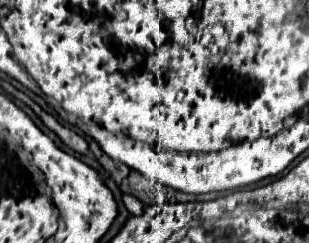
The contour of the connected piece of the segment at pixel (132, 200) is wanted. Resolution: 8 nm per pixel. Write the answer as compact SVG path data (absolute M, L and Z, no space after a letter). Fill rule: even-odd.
M125 194L125 196L123 196L123 204L125 204L125 208L129 210L129 214L133 214L133 216L141 216L141 214L143 214L143 204L141 204L135 196Z

